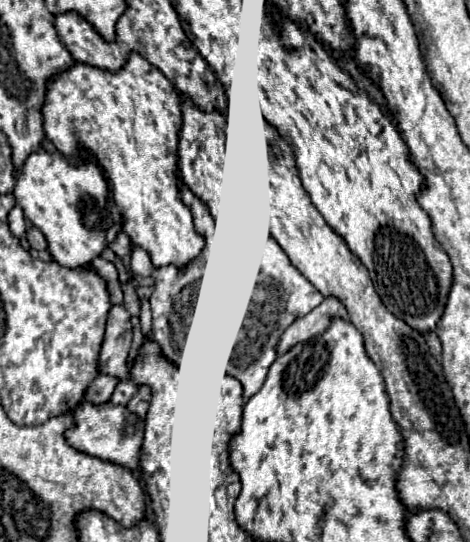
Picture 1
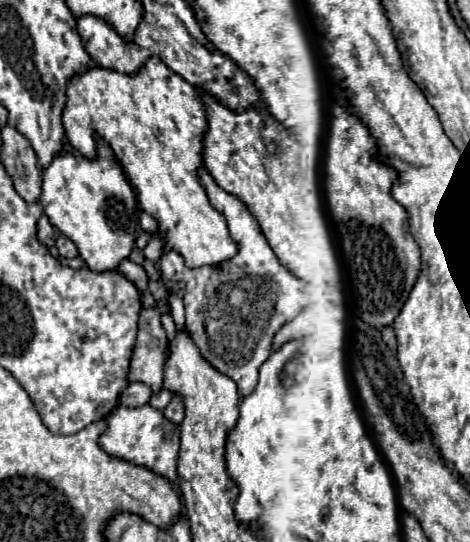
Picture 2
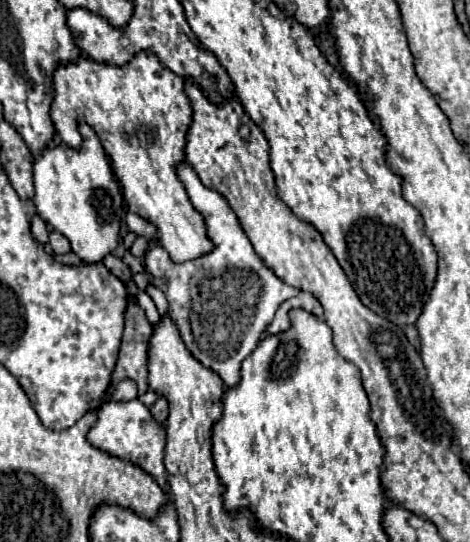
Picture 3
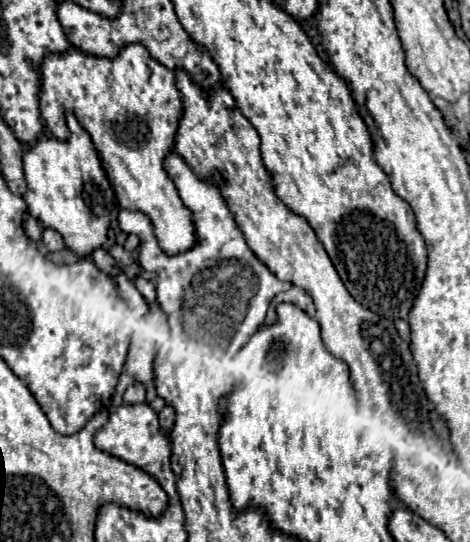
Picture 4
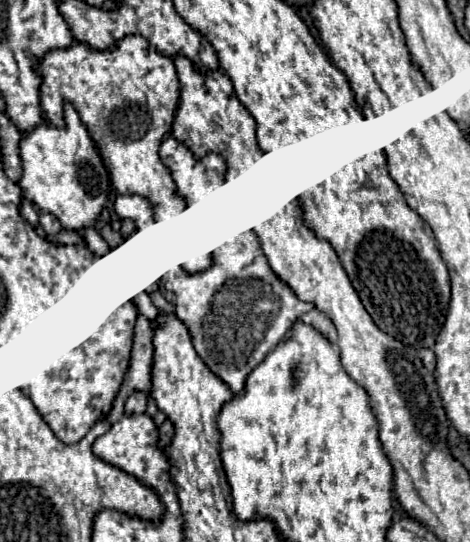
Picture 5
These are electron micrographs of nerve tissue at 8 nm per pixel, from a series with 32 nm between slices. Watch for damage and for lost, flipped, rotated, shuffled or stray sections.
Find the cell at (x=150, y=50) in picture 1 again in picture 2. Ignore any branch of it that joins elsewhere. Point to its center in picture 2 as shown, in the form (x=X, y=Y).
(x=168, y=31)

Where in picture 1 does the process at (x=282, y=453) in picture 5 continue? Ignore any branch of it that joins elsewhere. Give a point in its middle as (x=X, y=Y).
(x=313, y=457)

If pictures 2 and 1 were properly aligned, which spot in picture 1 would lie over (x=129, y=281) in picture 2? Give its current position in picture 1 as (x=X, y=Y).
(x=98, y=275)

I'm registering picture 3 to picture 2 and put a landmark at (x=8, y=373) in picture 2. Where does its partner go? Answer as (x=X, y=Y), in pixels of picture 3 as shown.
(x=2, y=367)

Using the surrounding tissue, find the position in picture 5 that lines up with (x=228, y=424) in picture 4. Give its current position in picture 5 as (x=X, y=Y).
(x=230, y=437)

